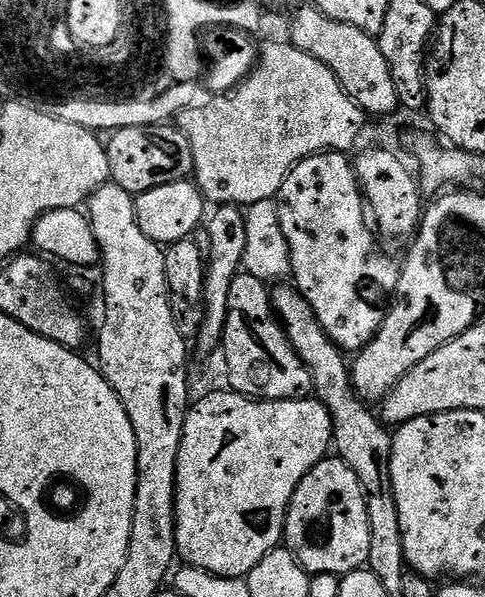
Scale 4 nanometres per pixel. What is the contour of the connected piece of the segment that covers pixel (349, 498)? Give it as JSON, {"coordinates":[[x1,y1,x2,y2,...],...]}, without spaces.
{"coordinates":[[324,458,297,486,295,496,287,511,287,525,283,527,285,547,294,554,305,571,309,574,333,574,340,578,348,576,367,564,369,546,371,545,371,527,367,509,367,493,361,482,356,480,355,471,347,467,342,459]]}

